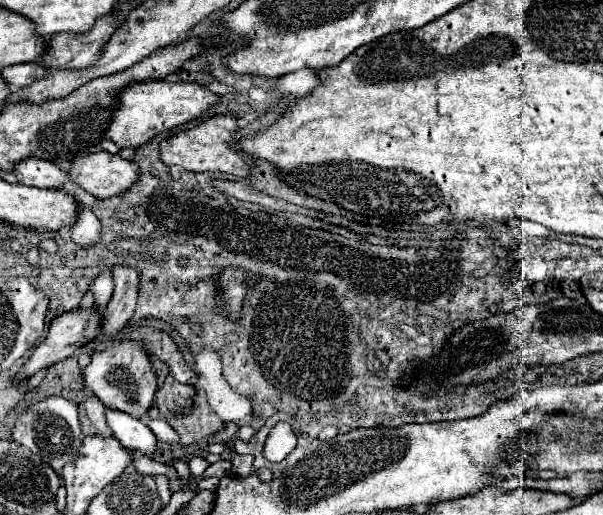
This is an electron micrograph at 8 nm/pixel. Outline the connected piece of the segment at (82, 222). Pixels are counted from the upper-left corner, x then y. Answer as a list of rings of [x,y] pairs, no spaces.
[[[79,203],[79,215],[75,225],[71,227],[71,237],[77,245],[95,245],[99,243],[99,233],[101,233],[101,223],[95,217],[95,213],[91,211],[91,207]]]

